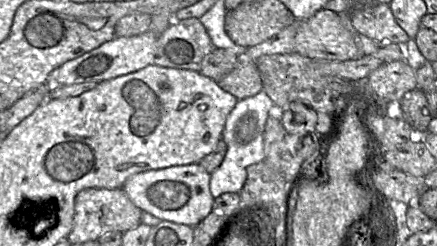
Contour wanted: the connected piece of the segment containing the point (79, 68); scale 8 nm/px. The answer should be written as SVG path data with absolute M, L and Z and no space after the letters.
M148 30L132 37L115 37L54 69L48 76L47 84L72 85L83 82L102 82L136 72L153 63L154 50L159 36Z

